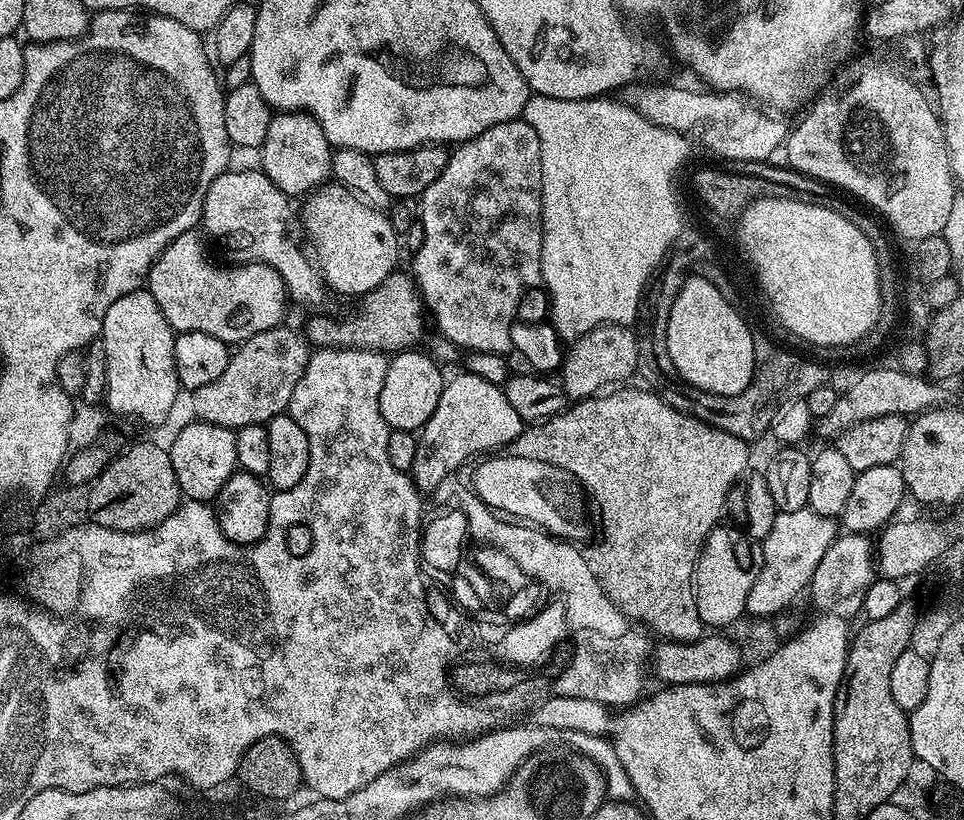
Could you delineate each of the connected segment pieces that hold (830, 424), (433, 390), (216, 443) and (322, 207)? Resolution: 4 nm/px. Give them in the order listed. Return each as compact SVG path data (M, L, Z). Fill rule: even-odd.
M875 366L870 372L860 372L860 378L845 393L837 395L834 402L834 410L826 414L819 421L821 428L829 438L835 438L841 432L846 431L863 420L870 418L882 418L883 416L915 417L921 412L927 412L929 408L935 408L941 403L944 392L939 383L933 382L923 375L915 376L909 372L903 372L901 368L890 370L881 366Z
M420 351L398 352L388 361L386 382L382 382L380 413L389 429L398 432L416 432L423 428L425 422L434 414L438 398L442 398L446 376L440 373L441 365L431 355L428 357L426 353Z
M191 422L168 448L170 462L174 466L174 478L178 478L181 493L189 500L215 501L226 478L237 471L236 434L231 428Z
M324 182L313 188L304 201L304 209L298 212L298 216L304 219L304 232L312 239L312 248L316 251L314 260L327 287L329 284L334 291L341 292L344 296L362 298L367 292L374 291L387 276L397 271L399 264L396 263L400 260L400 254L402 255L402 240L381 209L363 204L351 190L335 182Z

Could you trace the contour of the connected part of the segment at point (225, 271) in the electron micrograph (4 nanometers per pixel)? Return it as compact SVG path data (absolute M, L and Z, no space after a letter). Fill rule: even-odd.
M196 230L178 234L148 272L146 290L158 302L173 333L205 332L236 346L262 330L281 327L290 297L278 270L259 262L236 262L233 268L223 268L204 257L208 248L203 239Z

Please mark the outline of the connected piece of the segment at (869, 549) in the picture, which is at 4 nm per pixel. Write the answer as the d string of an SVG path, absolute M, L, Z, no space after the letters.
M840 534L822 554L822 562L818 562L818 570L814 570L814 578L810 585L812 600L820 608L829 608L836 616L852 616L859 613L864 606L866 590L870 590L872 581L877 579L878 568L874 563L874 544L864 534Z

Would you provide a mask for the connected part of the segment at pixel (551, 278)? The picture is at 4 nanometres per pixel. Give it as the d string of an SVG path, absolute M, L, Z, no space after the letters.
M529 95L522 118L530 126L534 126L534 134L538 134L540 153L542 154L542 190L540 191L540 209L542 210L542 252L540 254L540 279L543 287L548 287L548 296L552 299L552 317L550 323L556 329L561 341L571 342L579 336L585 336L600 324L631 325L636 319L636 311L640 305L640 295L651 278L665 263L672 243L678 238L682 229L680 222L680 204L676 201L676 188L672 179L676 171L684 164L688 156L689 142L683 135L652 125L638 112L626 107L614 98L593 98L590 100L567 100L566 98L550 98L549 96Z

